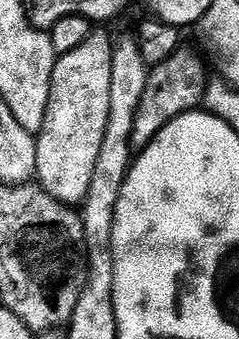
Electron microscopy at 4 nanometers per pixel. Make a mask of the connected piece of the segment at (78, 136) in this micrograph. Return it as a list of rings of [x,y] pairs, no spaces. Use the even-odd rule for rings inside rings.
[[[93,28],[84,43],[74,51],[61,53],[56,58],[50,83],[50,103],[46,107],[46,123],[36,137],[36,176],[40,188],[63,205],[79,206],[90,191],[94,166],[106,123],[110,119],[110,67],[114,37],[106,28]]]

